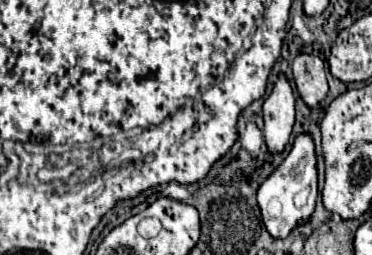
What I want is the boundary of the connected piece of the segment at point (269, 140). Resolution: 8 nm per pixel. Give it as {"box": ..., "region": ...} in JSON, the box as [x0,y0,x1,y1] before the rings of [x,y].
{"box":[263,74,295,154],"region":[[[283,74],[277,76],[273,92],[263,104],[265,144],[271,154],[283,152],[295,124],[295,96]]]}

